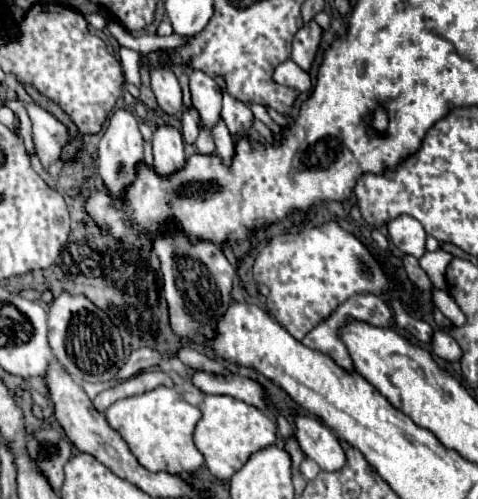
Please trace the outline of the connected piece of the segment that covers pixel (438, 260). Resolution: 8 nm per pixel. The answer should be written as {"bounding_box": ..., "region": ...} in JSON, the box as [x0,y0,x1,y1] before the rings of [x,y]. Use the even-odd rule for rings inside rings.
{"bounding_box":[419,249,451,289],"region":[[[437,249],[435,253],[425,253],[419,263],[421,263],[421,269],[429,275],[429,279],[433,281],[433,285],[437,289],[445,289],[445,267],[447,263],[451,261],[451,255],[445,253],[443,249]]]}

